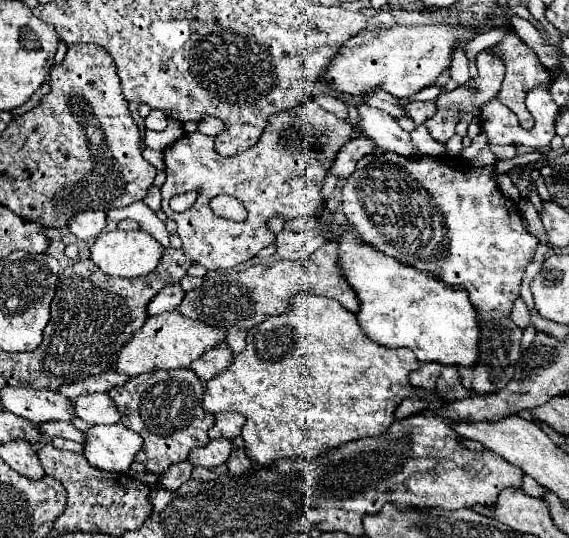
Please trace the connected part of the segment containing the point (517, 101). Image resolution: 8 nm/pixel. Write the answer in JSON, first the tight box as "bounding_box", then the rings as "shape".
{"bounding_box":[488,25,552,129],"shape":[[[506,25],[506,29],[508,29],[508,33],[504,35],[504,39],[498,45],[488,49],[492,55],[502,59],[504,67],[506,67],[506,75],[502,81],[502,89],[498,93],[498,101],[504,103],[518,117],[518,121],[524,129],[530,129],[534,125],[534,117],[525,103],[526,93],[534,87],[548,87],[552,83],[552,73],[536,59],[536,53],[522,39],[518,39],[518,35],[514,33],[514,29],[510,25]]]}

